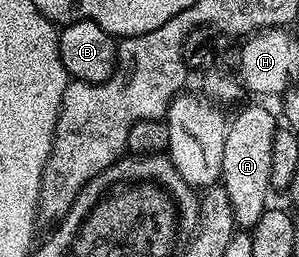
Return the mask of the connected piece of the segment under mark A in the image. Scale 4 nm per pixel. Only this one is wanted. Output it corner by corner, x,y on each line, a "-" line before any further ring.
244,107
236,116
231,116
228,123
228,132
224,138
224,152
222,153
222,173
220,183
226,189
226,195
230,197
230,209
234,213
234,221
237,228
251,229
258,225
258,217
268,210
270,206
270,149
274,146
274,133
278,126
278,120
264,107

